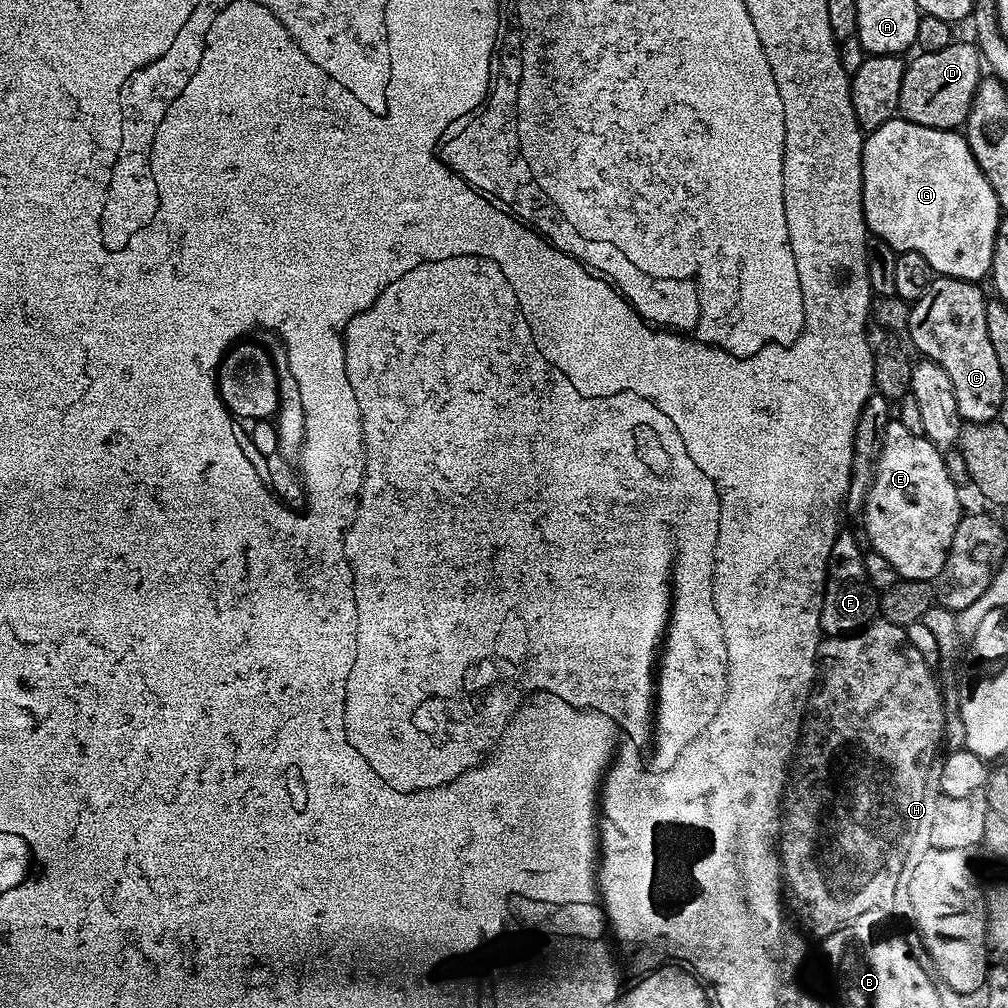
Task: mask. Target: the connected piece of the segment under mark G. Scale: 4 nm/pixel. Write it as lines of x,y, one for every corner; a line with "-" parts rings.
888,118
885,124
880,124
871,133
864,137
864,149
862,150
862,206
864,207
864,217
868,223
868,231
873,237
881,236
890,247
893,253
913,252
922,254
926,262
930,262
933,273
942,276
953,276
959,280
970,280
973,282
983,281
991,273
992,255
994,254
994,244
996,231
1002,219
998,198
995,197
994,190
991,189
990,182
987,181
986,174
979,168
978,162
971,153
965,137
959,131
950,128
931,128
930,126
918,126
914,122
903,118

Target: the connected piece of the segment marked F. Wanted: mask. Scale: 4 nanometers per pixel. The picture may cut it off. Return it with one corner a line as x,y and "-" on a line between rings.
848,530
837,536
828,559
828,573
824,583
824,601
821,610
821,626
825,637
851,636
867,628
878,616
878,588
868,577
864,565
864,552
856,541
856,536

